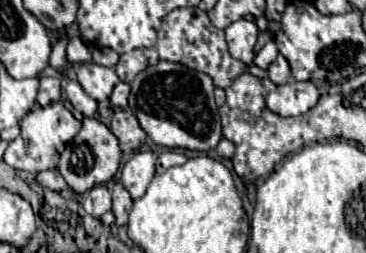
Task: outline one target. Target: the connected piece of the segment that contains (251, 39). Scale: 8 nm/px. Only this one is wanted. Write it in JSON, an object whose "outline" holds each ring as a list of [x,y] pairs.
{"outline":[[[239,19],[239,21],[231,23],[225,29],[225,37],[227,37],[227,45],[229,45],[231,57],[251,65],[253,57],[255,57],[253,47],[257,43],[257,35],[259,35],[259,29],[249,19]]]}

